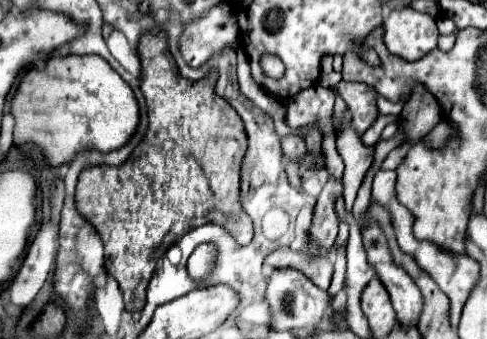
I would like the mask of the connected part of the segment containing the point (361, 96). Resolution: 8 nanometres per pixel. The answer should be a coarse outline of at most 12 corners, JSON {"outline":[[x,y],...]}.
{"outline":[[337,83],[355,129],[365,133],[379,115],[377,91],[369,85]]}

